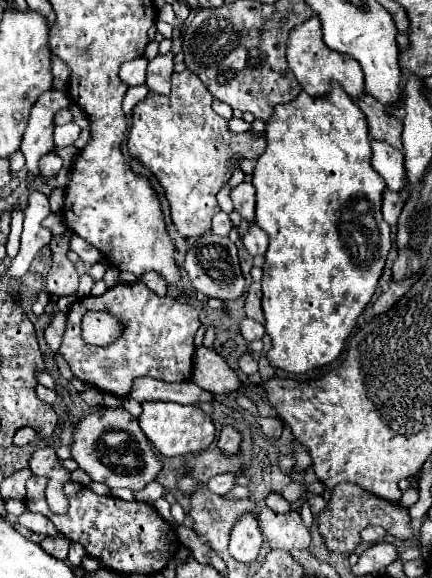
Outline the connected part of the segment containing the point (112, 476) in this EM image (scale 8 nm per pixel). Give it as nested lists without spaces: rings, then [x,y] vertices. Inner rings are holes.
[[[123,406],[119,408],[97,408],[85,414],[73,426],[73,442],[71,442],[71,458],[85,470],[93,482],[103,482],[109,488],[129,488],[129,490],[143,490],[147,484],[157,480],[157,474],[163,470],[161,458],[153,452],[151,444],[143,430],[139,430],[137,418],[133,418]],[[107,432],[121,432],[121,442],[117,446],[107,444]]]

